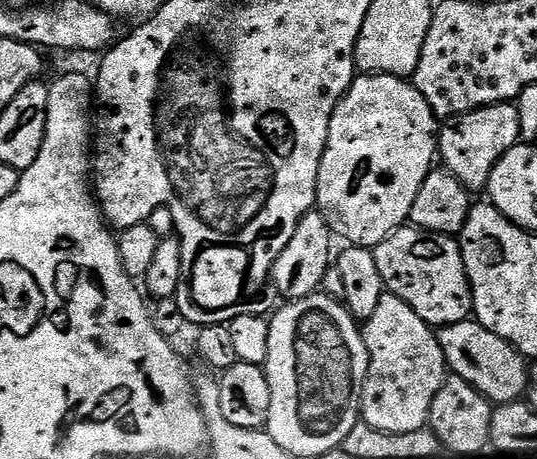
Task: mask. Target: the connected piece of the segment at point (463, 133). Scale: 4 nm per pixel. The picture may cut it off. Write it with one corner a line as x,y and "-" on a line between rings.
516,104
488,105
458,117
448,118
439,129
439,161
470,191
488,190
491,171
498,159
521,141
519,111

